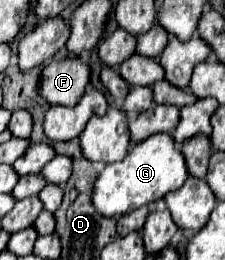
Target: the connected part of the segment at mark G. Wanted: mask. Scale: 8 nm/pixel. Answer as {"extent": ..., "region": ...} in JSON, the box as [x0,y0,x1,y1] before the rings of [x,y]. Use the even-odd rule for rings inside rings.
{"extent":[92,132,188,218],"region":[[[162,132],[138,144],[132,144],[124,160],[106,164],[106,168],[96,178],[92,200],[98,212],[102,212],[104,216],[118,218],[122,214],[128,214],[144,204],[150,204],[162,198],[172,190],[178,190],[186,178],[188,178],[188,170],[186,170],[184,154],[176,148],[176,142],[172,136]]]}

